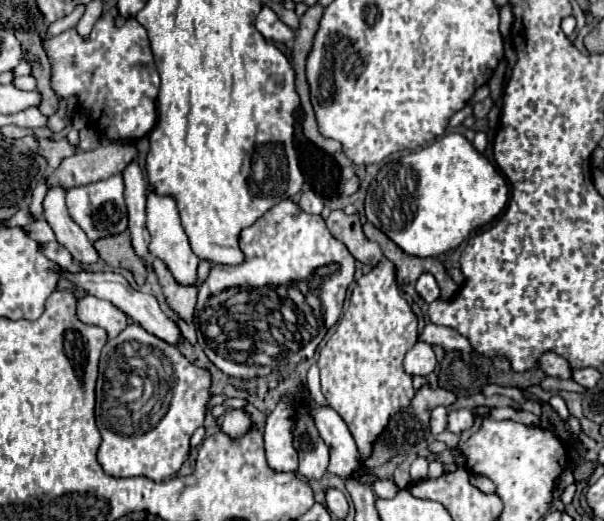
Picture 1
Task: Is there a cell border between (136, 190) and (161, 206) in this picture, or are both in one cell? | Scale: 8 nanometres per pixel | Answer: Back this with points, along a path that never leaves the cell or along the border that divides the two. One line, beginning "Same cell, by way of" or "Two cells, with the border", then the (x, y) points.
Two cells, with the border (148, 186), (146, 204), (146, 226), (147, 231), (150, 235), (150, 243), (148, 246), (149, 257)

